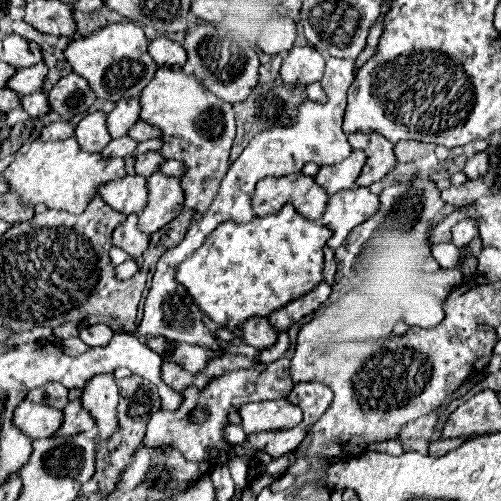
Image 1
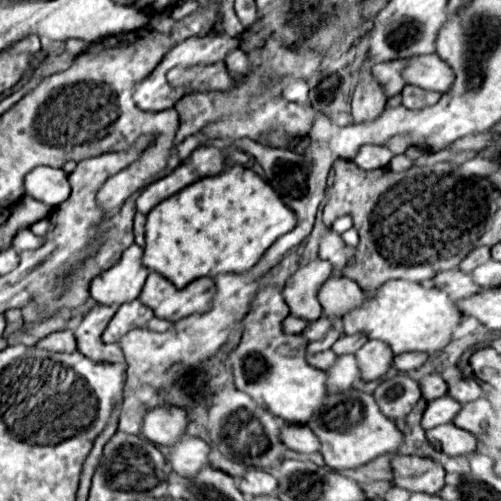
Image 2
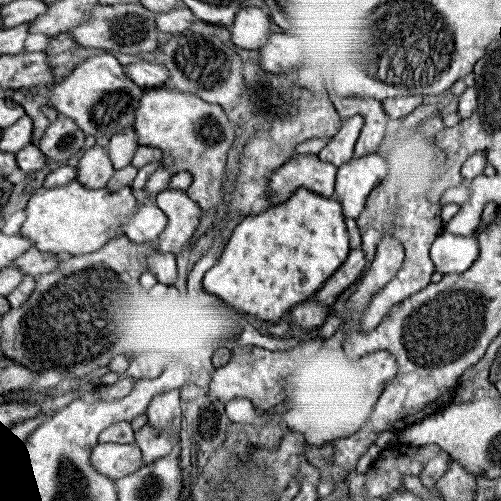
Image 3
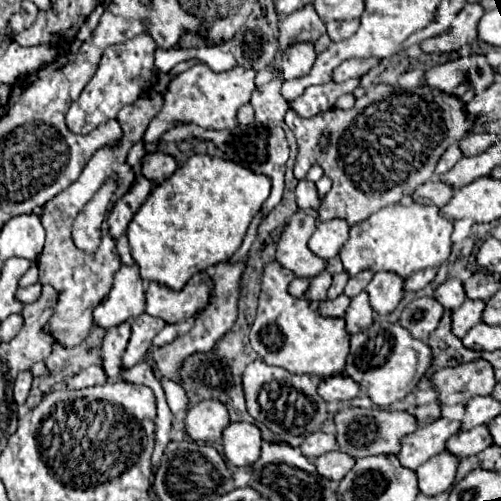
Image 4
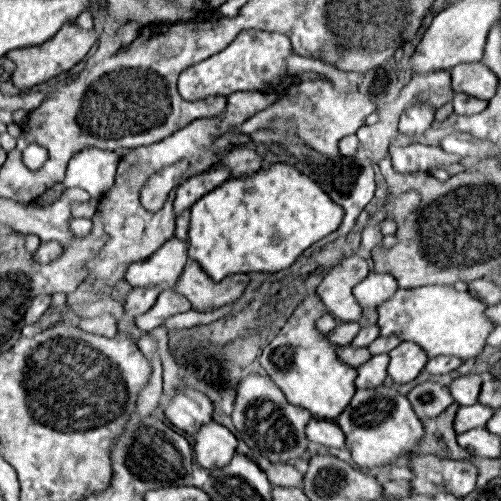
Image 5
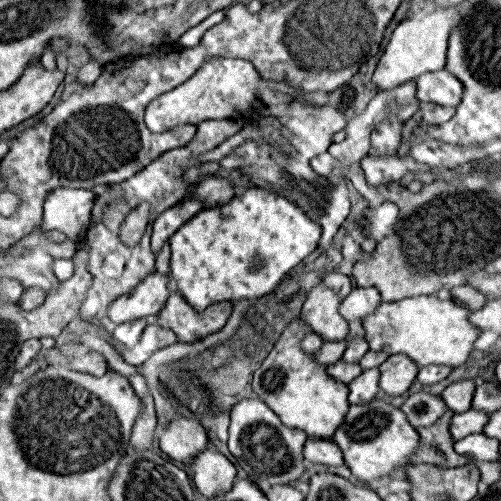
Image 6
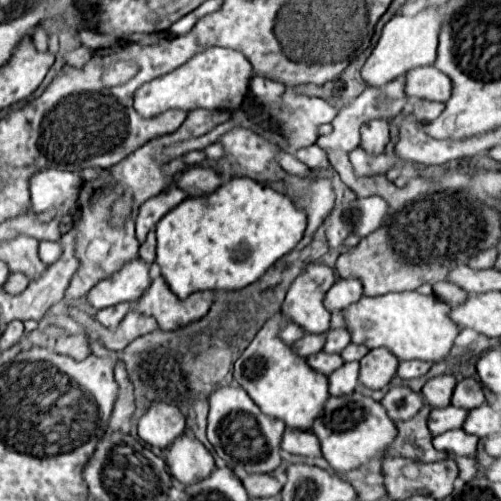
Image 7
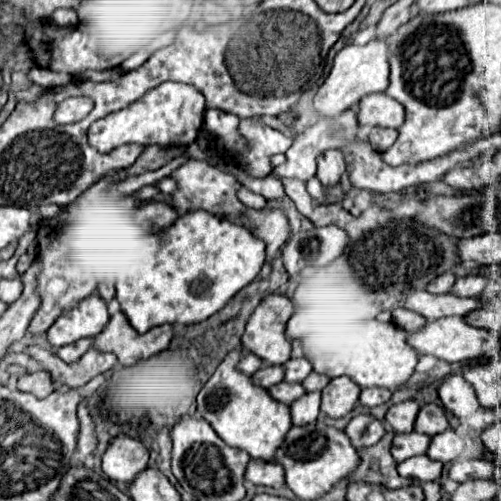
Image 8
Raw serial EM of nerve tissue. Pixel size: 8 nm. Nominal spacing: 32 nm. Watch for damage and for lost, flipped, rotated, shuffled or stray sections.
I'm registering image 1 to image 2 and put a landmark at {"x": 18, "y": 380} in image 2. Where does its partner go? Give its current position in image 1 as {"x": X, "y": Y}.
{"x": 451, "y": 113}

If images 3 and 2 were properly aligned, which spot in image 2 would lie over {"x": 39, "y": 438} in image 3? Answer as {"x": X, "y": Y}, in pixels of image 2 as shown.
{"x": 495, "y": 113}

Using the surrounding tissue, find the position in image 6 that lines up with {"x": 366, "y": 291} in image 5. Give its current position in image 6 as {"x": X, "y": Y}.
{"x": 351, "y": 307}

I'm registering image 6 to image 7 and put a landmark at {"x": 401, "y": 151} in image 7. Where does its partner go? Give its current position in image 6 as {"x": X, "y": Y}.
{"x": 413, "y": 156}

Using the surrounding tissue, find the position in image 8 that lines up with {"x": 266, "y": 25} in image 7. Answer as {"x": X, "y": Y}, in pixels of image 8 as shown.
{"x": 218, "y": 58}

